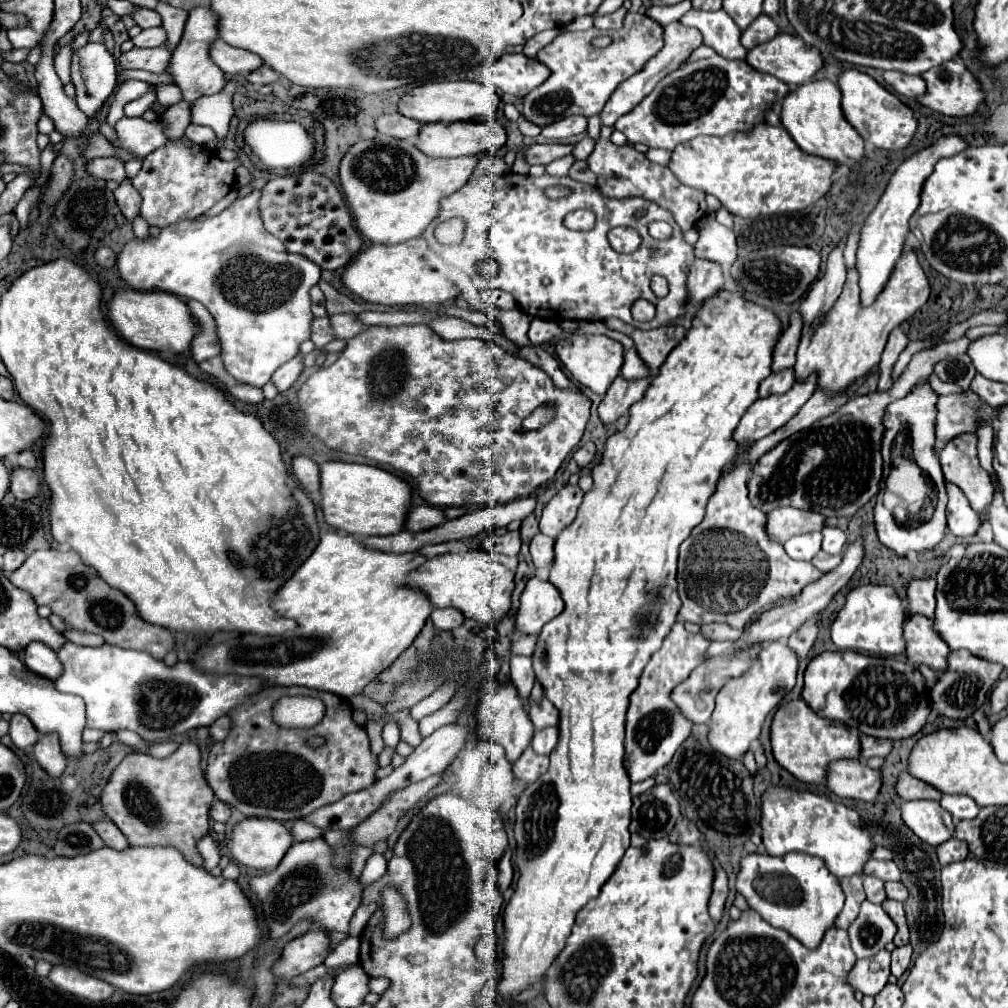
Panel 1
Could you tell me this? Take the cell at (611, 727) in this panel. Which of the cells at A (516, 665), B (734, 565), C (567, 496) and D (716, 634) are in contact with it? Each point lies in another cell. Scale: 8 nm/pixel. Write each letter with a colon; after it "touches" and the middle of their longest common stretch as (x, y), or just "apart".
A: touches (532, 669)
B: touches (683, 541)
C: touches (573, 519)
D: apart

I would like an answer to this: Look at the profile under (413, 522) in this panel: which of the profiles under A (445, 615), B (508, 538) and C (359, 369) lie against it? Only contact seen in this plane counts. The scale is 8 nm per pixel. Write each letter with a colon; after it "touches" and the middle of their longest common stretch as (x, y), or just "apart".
A: apart
B: apart
C: touches (435, 506)

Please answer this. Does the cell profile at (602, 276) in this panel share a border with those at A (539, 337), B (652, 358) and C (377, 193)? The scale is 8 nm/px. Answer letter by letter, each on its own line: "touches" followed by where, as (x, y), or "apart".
A: touches (547, 320)
B: touches (636, 326)
C: touches (439, 210)

